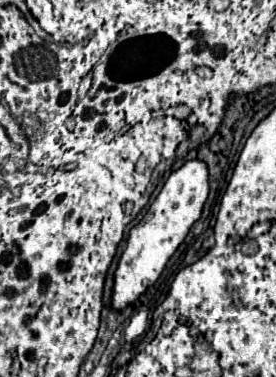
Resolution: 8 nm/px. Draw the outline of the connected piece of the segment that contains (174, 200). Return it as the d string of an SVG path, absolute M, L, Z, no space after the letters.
M200 159L186 161L180 169L172 171L166 179L162 191L150 205L150 209L144 213L144 217L130 229L126 249L120 257L118 269L114 273L114 295L112 295L112 307L124 309L126 305L134 303L144 291L144 281L154 284L172 257L172 253L178 249L178 245L188 235L194 221L198 221L204 201L208 197L208 165Z

